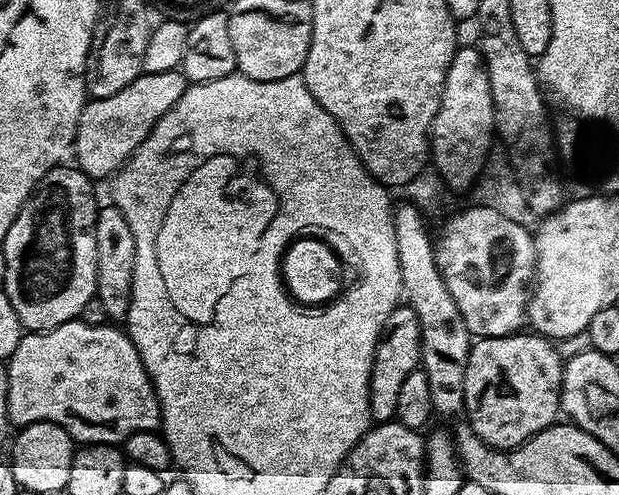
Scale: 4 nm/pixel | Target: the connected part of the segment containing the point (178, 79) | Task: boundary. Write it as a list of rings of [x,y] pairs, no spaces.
[[[182,69],[152,74],[140,72],[137,80],[125,84],[121,92],[113,92],[113,96],[104,98],[91,98],[84,105],[75,129],[73,158],[76,158],[78,169],[92,180],[110,179],[122,170],[123,164],[134,156],[152,128],[175,107],[177,100],[181,100],[188,85]]]

